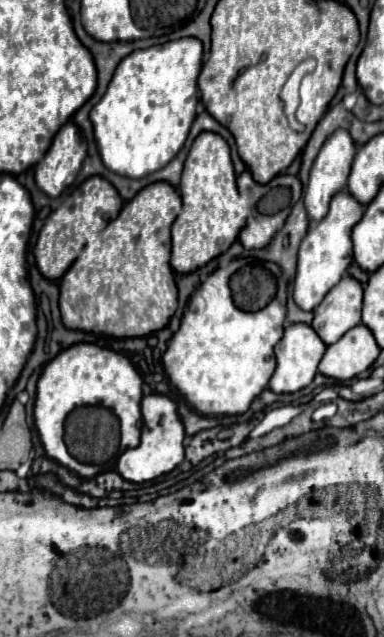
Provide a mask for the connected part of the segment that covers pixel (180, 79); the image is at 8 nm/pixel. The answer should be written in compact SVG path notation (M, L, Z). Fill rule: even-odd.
M183 37L177 41L167 41L165 45L155 45L147 49L133 51L115 69L115 75L103 95L103 99L91 109L91 123L95 129L95 141L99 155L107 169L125 177L145 177L161 167L165 167L185 143L191 123L195 119L195 107L199 101L197 77L201 71L203 45L195 37Z

